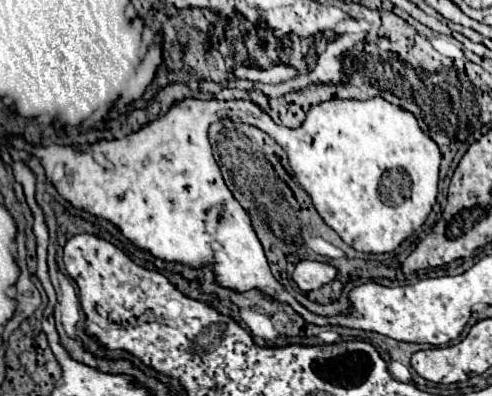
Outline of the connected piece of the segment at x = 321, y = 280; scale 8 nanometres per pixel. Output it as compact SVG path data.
M300 261L294 269L292 280L300 291L309 292L334 280L336 275L337 269L328 263Z

